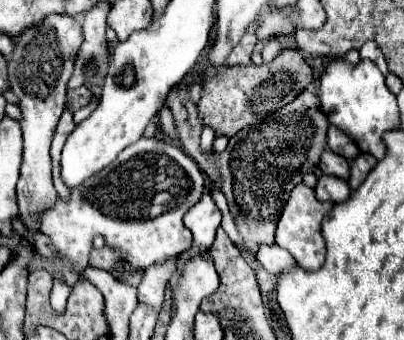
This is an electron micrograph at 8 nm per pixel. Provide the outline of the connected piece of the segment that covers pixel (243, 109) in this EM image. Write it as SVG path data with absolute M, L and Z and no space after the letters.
M285 49L275 61L267 65L227 67L203 81L203 97L199 99L199 115L203 123L213 127L217 135L235 135L247 125L255 125L271 111L283 107L281 97L297 97L309 83L313 83L313 71L305 63L299 51Z

